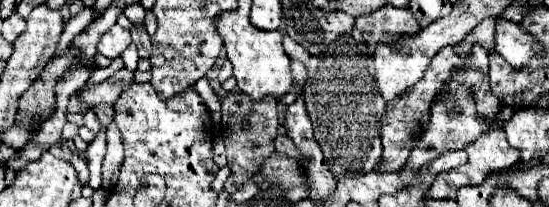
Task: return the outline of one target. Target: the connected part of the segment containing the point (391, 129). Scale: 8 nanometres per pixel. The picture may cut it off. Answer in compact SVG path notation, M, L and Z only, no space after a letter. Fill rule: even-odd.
M494 17L478 23L460 45L454 45L454 47L448 45L448 47L440 49L440 53L432 59L432 63L424 71L424 77L416 85L412 85L412 89L408 89L408 93L404 93L404 97L398 97L396 101L386 103L386 113L382 117L382 157L376 163L378 173L400 171L400 167L406 165L412 147L424 135L424 129L428 129L428 107L430 107L434 95L442 89L444 81L448 81L454 71L466 69L464 57L468 55L472 43L480 43L486 51L494 49Z

